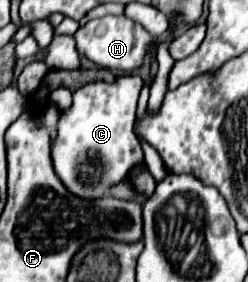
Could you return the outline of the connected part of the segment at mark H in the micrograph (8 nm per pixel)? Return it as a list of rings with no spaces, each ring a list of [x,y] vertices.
[[[104,16],[90,20],[84,28],[78,28],[74,40],[78,52],[84,54],[94,64],[112,72],[132,72],[142,64],[146,48],[152,42],[152,36],[140,24],[128,20],[126,16]]]

